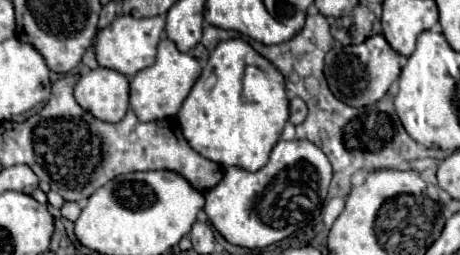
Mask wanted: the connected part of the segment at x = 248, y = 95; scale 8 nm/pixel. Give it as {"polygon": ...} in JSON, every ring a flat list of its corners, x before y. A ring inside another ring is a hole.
{"polygon":[[230,39,216,45,210,59,184,99,178,121,188,145,222,167,258,171,266,165,272,147,288,121,284,77,246,41]]}

